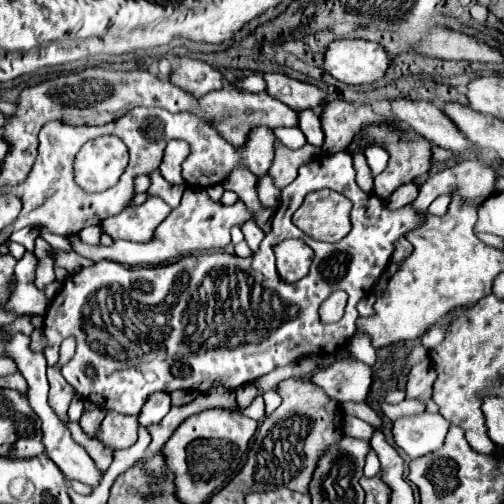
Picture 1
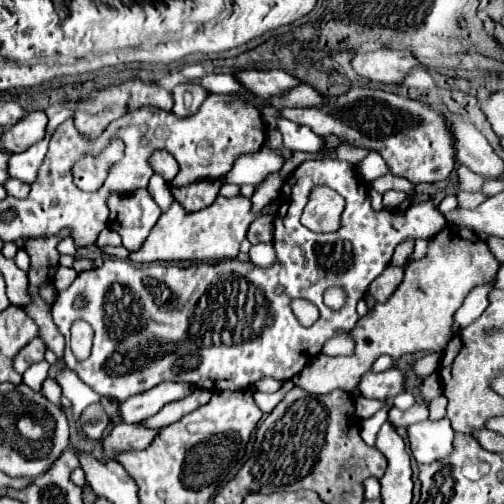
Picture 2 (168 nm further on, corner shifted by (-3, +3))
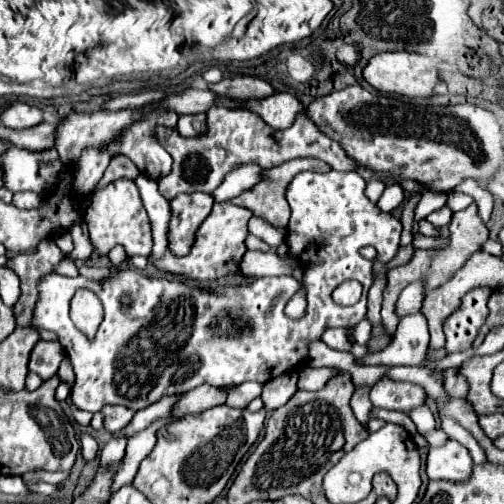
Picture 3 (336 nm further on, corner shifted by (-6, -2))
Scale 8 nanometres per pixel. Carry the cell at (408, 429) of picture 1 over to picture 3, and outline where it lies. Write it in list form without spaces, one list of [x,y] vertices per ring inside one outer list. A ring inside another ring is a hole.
[[[448,439],[444,447],[432,447],[428,453],[428,477],[434,481],[446,479],[462,483],[472,475],[472,457],[464,445]]]

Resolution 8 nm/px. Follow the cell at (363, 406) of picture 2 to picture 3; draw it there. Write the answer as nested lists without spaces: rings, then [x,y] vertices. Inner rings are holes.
[[[372,409],[372,415],[378,415],[380,419],[388,421],[388,423],[396,423],[396,425],[402,425],[410,435],[418,435],[418,429],[416,425],[412,423],[412,419],[402,413],[402,411],[390,411],[390,409]]]

